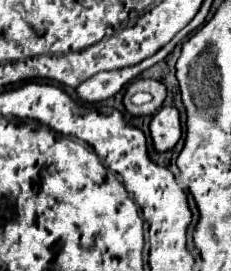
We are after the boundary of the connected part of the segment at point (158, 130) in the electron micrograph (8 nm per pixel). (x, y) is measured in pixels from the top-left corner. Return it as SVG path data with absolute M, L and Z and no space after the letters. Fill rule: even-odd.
M162 106L152 122L150 122L150 136L154 140L154 148L158 152L166 152L176 146L176 142L182 136L182 124L180 124L180 112L176 106Z

